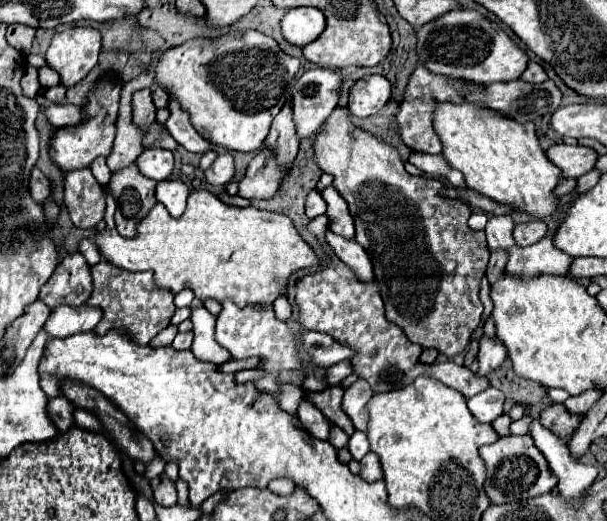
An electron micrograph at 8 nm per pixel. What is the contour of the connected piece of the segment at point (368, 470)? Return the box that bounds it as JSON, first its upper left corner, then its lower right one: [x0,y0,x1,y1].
[360,452,382,482]

